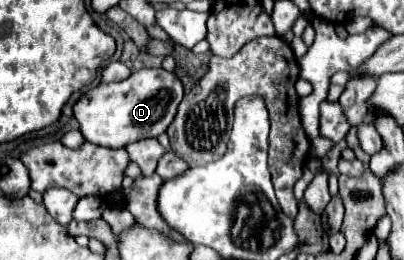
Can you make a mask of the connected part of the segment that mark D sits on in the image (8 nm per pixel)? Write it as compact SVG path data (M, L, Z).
M162 67L138 69L120 83L100 83L84 93L74 105L74 117L78 119L80 133L88 143L118 149L128 145L128 141L138 141L140 137L162 135L172 123L182 95L182 81L176 73L170 73Z

